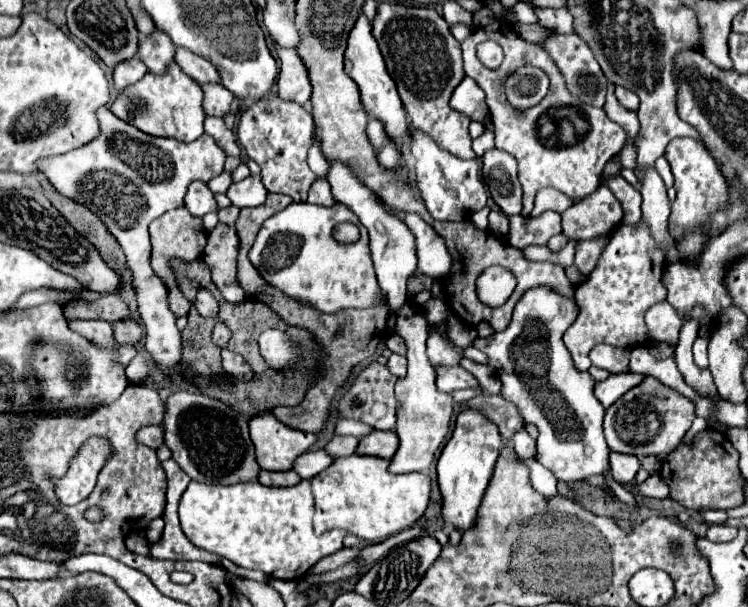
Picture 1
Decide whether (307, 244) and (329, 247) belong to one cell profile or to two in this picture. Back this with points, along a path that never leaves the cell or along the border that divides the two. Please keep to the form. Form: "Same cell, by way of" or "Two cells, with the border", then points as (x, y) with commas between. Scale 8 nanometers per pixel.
Same cell, by way of (318, 245)

